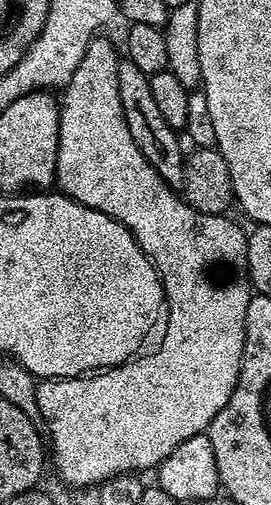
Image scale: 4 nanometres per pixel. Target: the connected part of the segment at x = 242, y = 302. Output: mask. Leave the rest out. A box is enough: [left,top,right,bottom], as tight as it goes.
[36,37,252,489]

